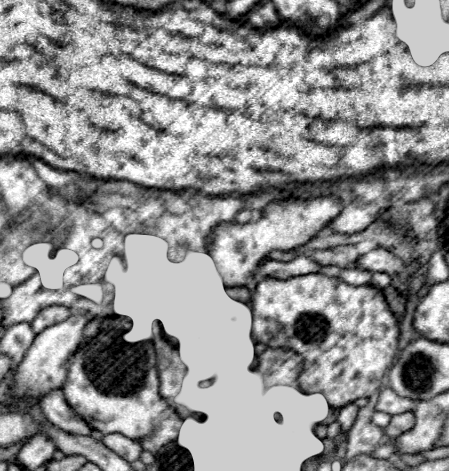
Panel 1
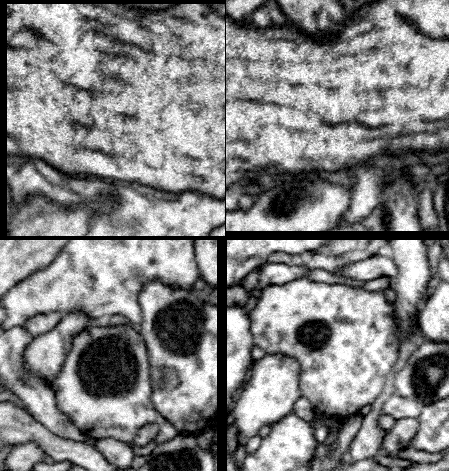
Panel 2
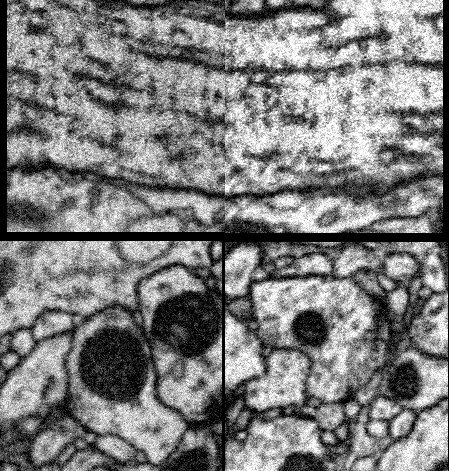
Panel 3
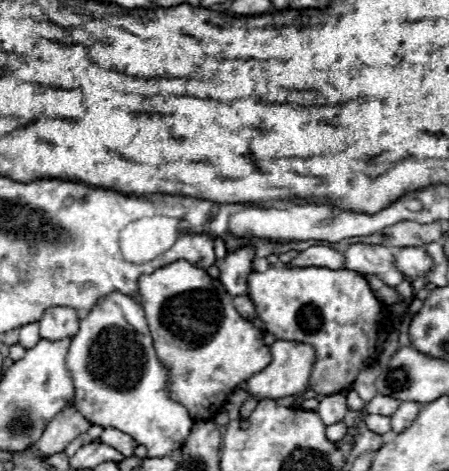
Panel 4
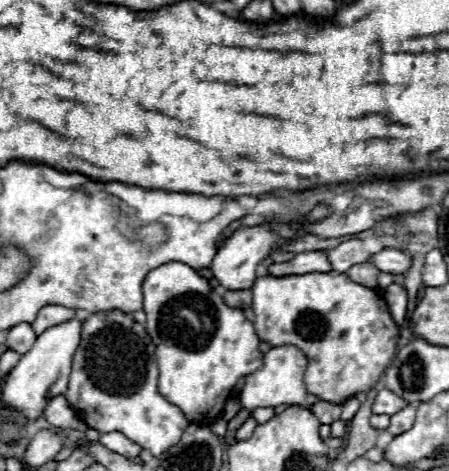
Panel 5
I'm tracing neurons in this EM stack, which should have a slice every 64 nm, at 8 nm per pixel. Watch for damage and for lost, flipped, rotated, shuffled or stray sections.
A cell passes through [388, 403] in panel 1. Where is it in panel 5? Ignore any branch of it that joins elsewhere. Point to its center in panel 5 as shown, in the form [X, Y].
[387, 403]

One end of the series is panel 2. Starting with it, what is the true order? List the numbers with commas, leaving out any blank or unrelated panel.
2, 1, 5, 3, 4

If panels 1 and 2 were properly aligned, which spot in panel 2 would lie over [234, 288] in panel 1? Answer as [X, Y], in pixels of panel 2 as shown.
[236, 292]

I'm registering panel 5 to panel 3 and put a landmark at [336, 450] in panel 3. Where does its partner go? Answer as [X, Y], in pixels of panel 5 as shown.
[337, 444]

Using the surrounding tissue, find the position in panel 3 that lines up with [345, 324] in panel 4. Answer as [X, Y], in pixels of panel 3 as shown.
[344, 330]

